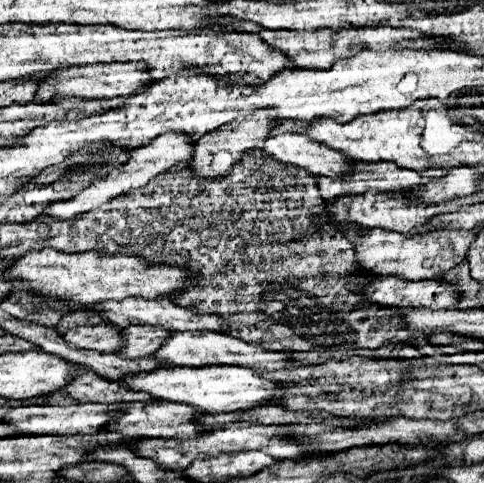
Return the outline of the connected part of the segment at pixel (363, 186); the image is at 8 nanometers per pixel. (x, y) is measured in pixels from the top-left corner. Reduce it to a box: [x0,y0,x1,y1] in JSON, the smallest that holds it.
[318,162,446,202]

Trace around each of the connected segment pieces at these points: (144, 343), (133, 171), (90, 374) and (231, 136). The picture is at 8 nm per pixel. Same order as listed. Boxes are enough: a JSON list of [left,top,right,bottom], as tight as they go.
[[118,326,172,358],[44,134,192,220],[66,368,154,404],[190,110,278,178]]

